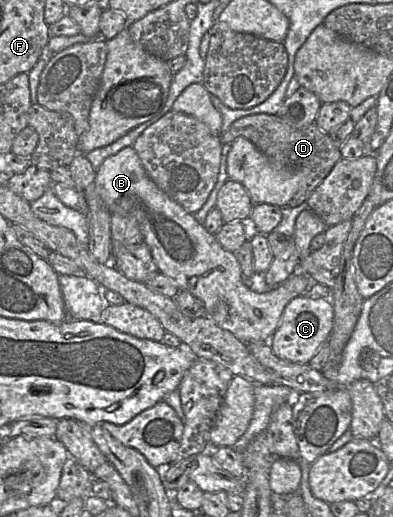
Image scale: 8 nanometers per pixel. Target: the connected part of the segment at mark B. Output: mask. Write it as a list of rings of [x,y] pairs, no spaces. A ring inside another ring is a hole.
[[[126,147],[106,158],[96,170],[95,185],[111,214],[137,220],[143,242],[149,247],[158,271],[172,280],[179,291],[188,291],[200,299],[205,305],[206,317],[244,344],[269,343],[286,305],[318,284],[307,274],[296,272],[268,292],[250,290],[243,282],[234,254],[223,249],[215,235],[208,233],[192,214],[154,183],[133,147]]]

